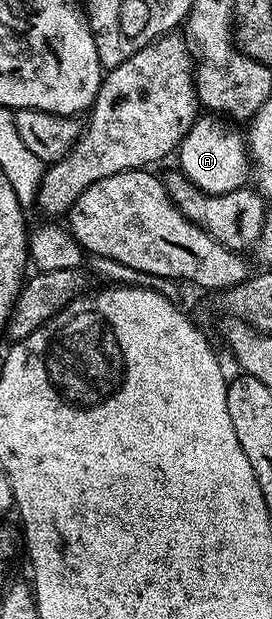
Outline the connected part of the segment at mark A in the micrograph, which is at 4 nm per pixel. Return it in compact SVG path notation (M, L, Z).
M203 113L191 124L179 142L178 170L183 172L191 183L197 185L208 195L236 191L249 179L249 152L244 132L238 131L234 122L214 113Z

